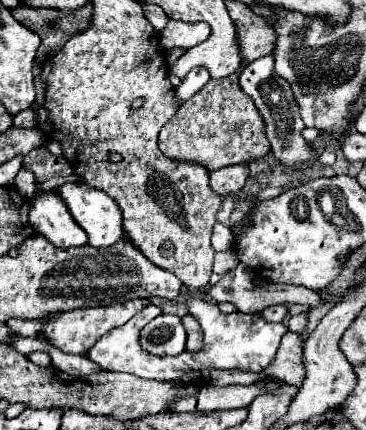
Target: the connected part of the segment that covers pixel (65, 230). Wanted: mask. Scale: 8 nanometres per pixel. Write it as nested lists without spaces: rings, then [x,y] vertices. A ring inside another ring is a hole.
[[[45,193],[39,199],[33,199],[29,213],[31,227],[47,237],[47,241],[57,249],[69,249],[87,245],[87,233],[75,225],[75,219],[67,211],[63,199],[55,193]]]

